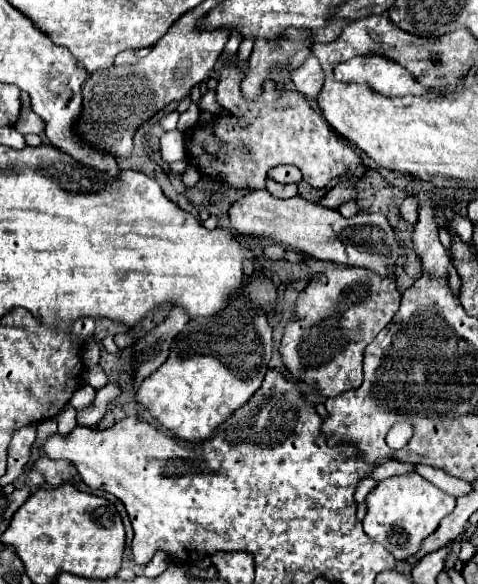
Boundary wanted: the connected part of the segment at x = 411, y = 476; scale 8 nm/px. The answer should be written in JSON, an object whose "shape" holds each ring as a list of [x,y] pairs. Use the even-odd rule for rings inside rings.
{"shape":[[[406,473],[380,481],[366,501],[368,513],[364,519],[364,533],[370,539],[382,543],[396,561],[406,561],[408,557],[416,555],[422,541],[438,529],[440,519],[446,517],[456,505],[450,495],[440,491],[418,473]]]}

